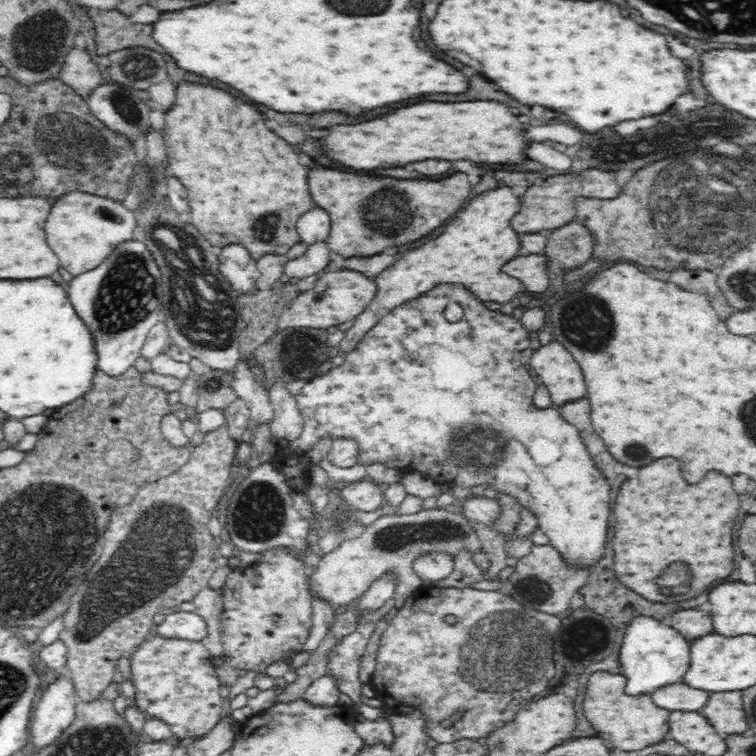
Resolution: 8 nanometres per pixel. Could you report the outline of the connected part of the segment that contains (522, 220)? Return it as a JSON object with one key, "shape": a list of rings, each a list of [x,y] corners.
{"shape":[[[588,168],[588,170],[580,170],[576,174],[552,176],[542,186],[534,186],[526,194],[524,208],[522,208],[520,216],[514,218],[514,228],[521,234],[548,233],[553,230],[558,230],[558,228],[570,224],[576,218],[577,212],[574,198],[588,196],[588,198],[600,200],[614,200],[622,194],[624,188],[625,185],[618,182],[618,174],[614,170],[606,170],[604,172],[603,170],[596,170],[596,168]]]}

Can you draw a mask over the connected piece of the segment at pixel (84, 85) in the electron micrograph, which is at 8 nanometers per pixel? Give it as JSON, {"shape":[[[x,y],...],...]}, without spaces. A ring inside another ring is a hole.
{"shape":[[[77,47],[66,56],[60,79],[85,101],[92,99],[96,90],[103,85],[102,75],[91,55]]]}

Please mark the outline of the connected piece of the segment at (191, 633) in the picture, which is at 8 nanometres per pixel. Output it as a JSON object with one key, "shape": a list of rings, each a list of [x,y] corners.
{"shape":[[[173,612],[165,616],[154,631],[162,635],[188,637],[188,639],[202,639],[208,632],[206,619],[196,612]]]}

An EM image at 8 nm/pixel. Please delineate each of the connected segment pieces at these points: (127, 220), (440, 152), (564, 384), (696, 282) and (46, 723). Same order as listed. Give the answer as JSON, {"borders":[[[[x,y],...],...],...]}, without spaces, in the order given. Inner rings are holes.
{"borders":[[[[73,190],[61,194],[52,204],[52,212],[46,220],[46,240],[56,252],[60,266],[75,276],[102,264],[118,243],[133,238],[135,226],[133,211],[123,206],[121,199]]],[[[420,102],[408,108],[396,108],[380,118],[372,118],[360,124],[336,124],[326,128],[326,134],[316,138],[318,150],[332,162],[354,168],[354,170],[376,170],[376,168],[396,168],[398,164],[420,162],[420,160],[472,160],[472,162],[520,162],[524,142],[518,136],[520,124],[516,116],[508,114],[508,108],[500,102]],[[520,150],[520,160],[514,158]]],[[[549,342],[526,355],[533,374],[540,375],[556,403],[565,403],[587,394],[584,373],[573,355],[560,342]]],[[[677,269],[671,273],[670,280],[676,285],[682,286],[682,289],[687,292],[708,296],[708,301],[712,302],[712,307],[718,312],[718,316],[722,320],[728,320],[735,314],[734,307],[726,301],[721,286],[716,284],[716,278],[716,272]]],[[[66,672],[48,685],[42,700],[34,708],[29,724],[32,744],[36,752],[50,748],[60,741],[72,726],[77,711],[78,698]]]]}

